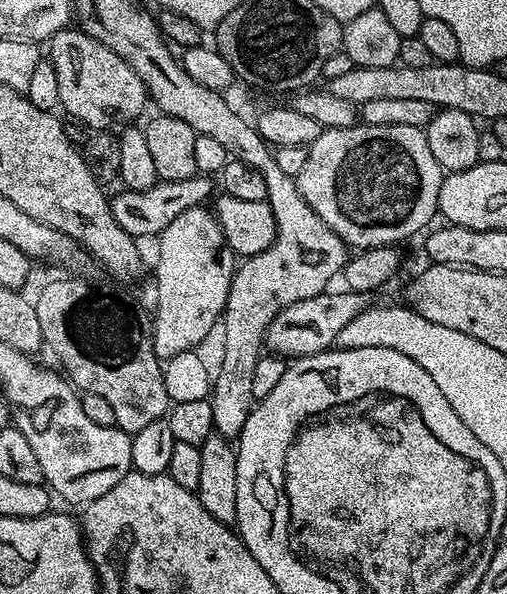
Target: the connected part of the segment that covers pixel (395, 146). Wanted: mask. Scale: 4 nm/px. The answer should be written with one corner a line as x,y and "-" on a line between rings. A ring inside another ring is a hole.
357,125
321,130
308,148
306,166
294,178
306,205
342,237
345,245
363,249
400,245
411,235
419,236
427,223
437,218
438,193
445,174
430,153
430,141
421,128

